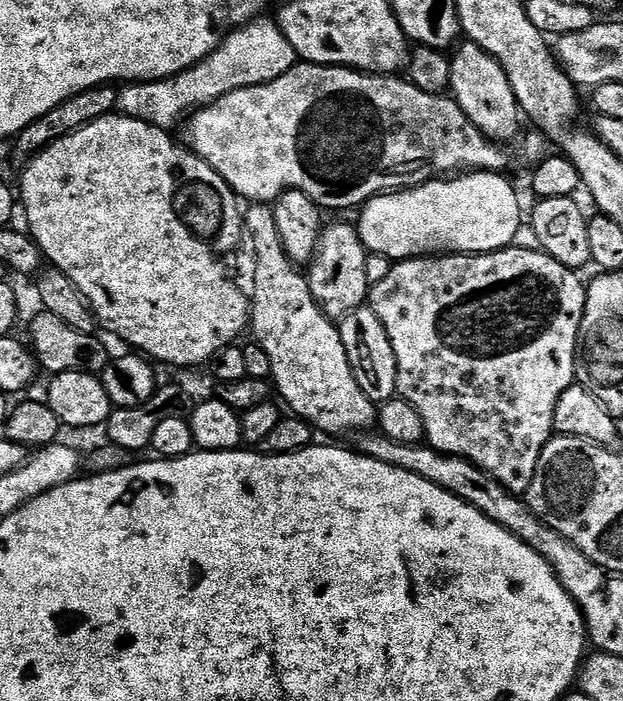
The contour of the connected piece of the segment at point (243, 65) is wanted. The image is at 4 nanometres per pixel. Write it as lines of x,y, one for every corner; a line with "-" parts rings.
257,18
235,32
229,32
202,63
195,64
177,76
165,80
132,82
121,87
118,92
119,111
130,118
172,130
191,108
199,110
228,92
265,84
286,74
286,70
298,63
296,51
290,42
286,42
286,34
282,34
282,30
276,26
275,19
264,19

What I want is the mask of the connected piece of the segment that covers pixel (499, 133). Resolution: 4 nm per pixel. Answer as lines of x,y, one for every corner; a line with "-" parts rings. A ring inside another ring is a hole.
471,42
461,43
451,53
450,59
452,62
450,92
471,124
493,142
512,140
516,135
519,137
520,120
522,121
520,105
514,98
510,78
506,78
498,61
490,54
486,54
486,50

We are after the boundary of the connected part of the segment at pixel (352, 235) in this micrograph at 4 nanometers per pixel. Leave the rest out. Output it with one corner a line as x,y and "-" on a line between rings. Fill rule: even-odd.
332,224
321,231
320,245
316,247
306,275
314,302
334,322
343,320
369,303
370,285
366,278
366,258
369,255
359,231
353,225
351,228
348,224

